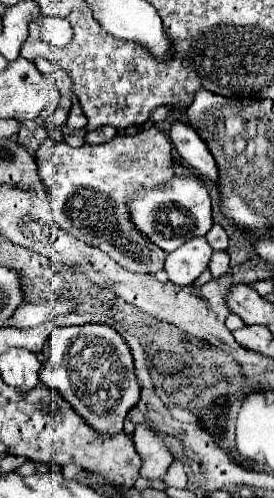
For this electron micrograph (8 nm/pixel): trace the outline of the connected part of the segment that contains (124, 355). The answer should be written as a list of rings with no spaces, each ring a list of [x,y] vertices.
[[[103,324],[55,328],[47,340],[45,356],[41,380],[59,392],[87,426],[101,438],[113,438],[123,430],[123,420],[137,404],[141,388],[135,378],[129,346],[113,328]]]

